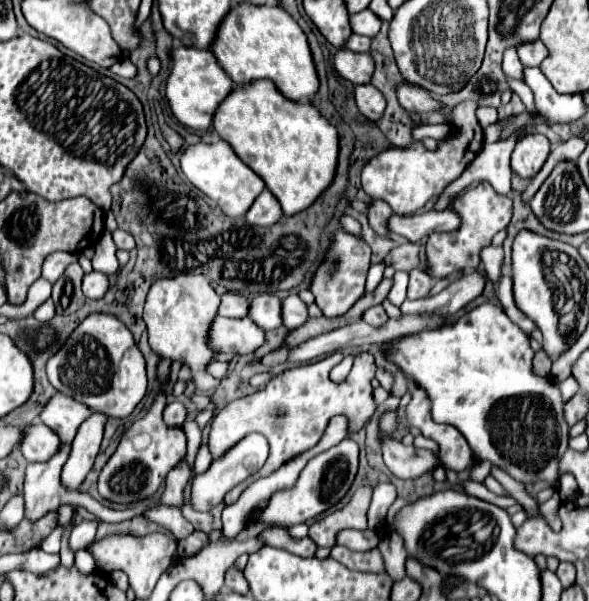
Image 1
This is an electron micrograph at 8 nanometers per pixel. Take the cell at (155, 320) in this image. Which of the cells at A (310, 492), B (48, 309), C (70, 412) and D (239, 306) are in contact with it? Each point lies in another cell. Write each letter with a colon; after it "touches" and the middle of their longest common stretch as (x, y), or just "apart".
A: apart
B: apart
C: apart
D: touches (218, 305)

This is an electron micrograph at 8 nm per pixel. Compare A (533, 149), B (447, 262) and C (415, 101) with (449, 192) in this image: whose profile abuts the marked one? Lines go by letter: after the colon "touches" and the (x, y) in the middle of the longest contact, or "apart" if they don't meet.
A: touches (511, 152)
B: touches (490, 186)
C: apart

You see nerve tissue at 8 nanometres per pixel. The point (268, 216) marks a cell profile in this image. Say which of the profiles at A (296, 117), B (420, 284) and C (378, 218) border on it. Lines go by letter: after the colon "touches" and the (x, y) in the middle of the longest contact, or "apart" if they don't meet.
A: touches (276, 198)
B: apart
C: apart

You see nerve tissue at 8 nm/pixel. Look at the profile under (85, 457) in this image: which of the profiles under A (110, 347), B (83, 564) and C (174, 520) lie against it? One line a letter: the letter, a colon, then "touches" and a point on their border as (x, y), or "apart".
A: touches (102, 412)
B: apart
C: apart

